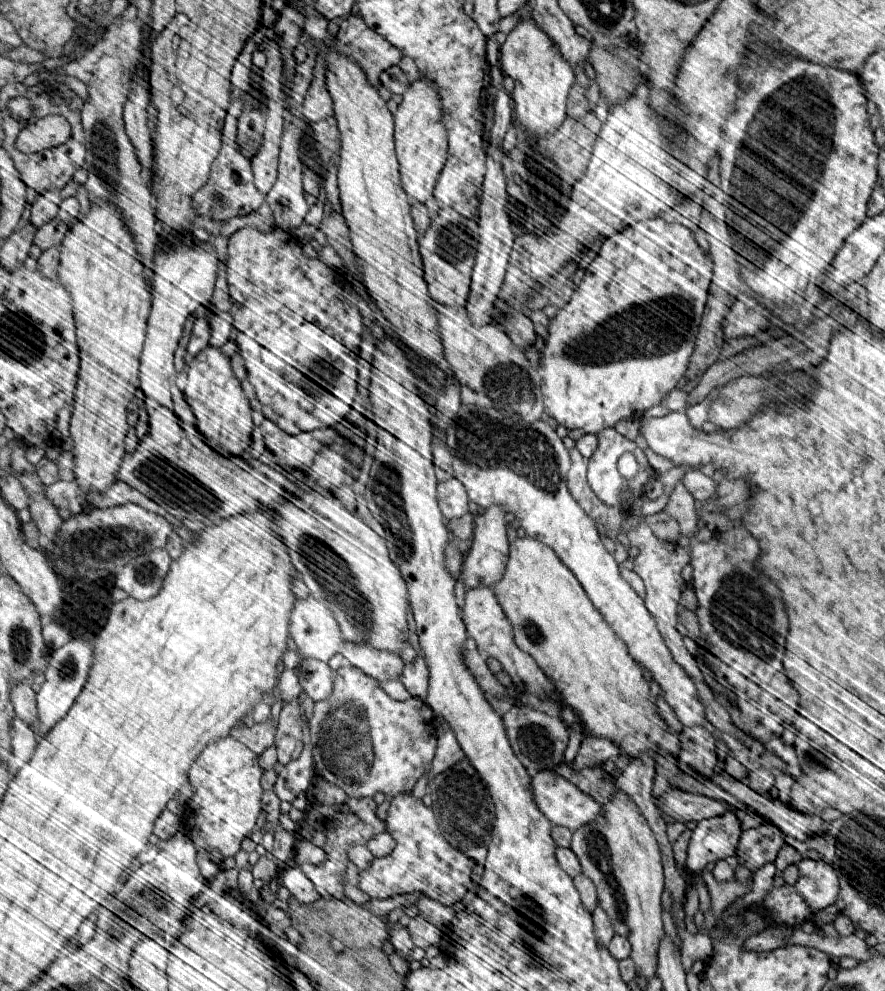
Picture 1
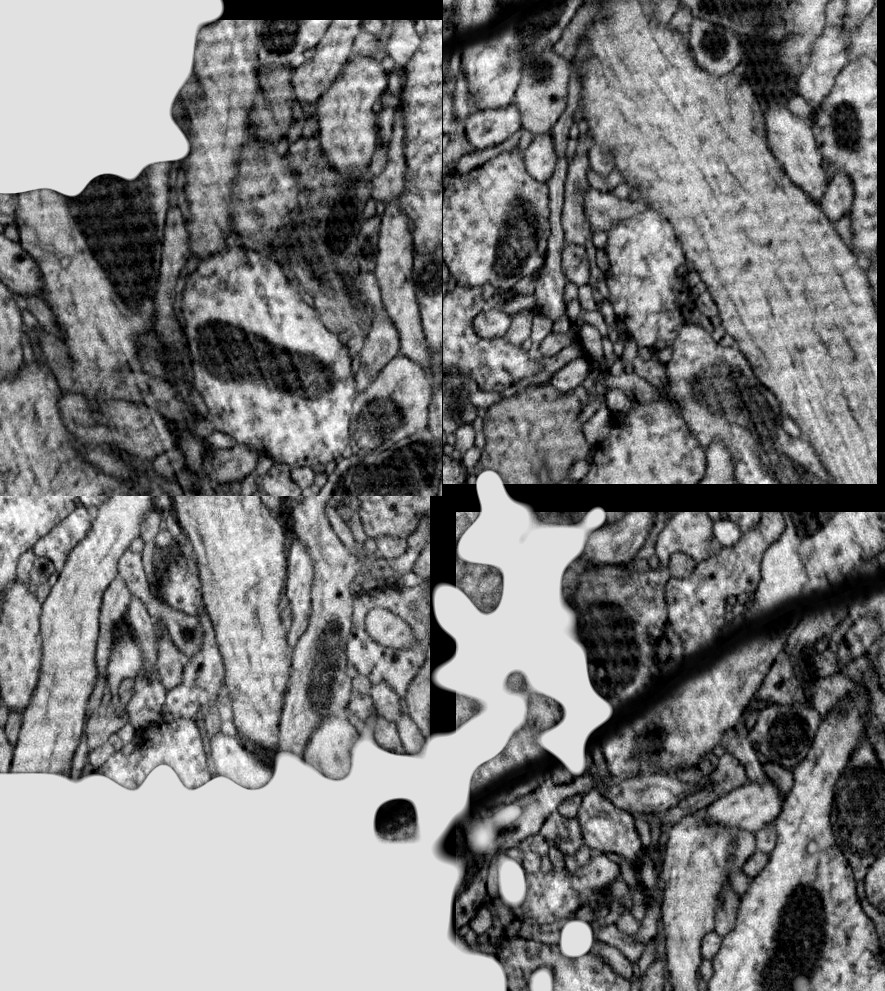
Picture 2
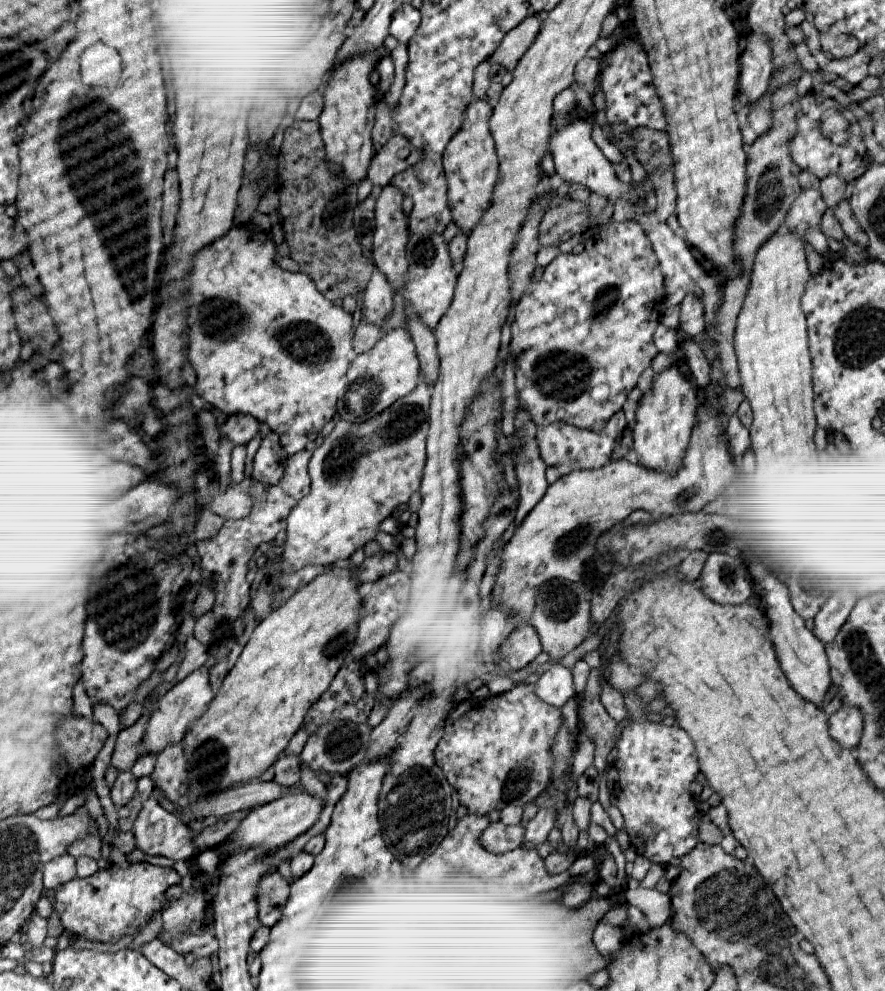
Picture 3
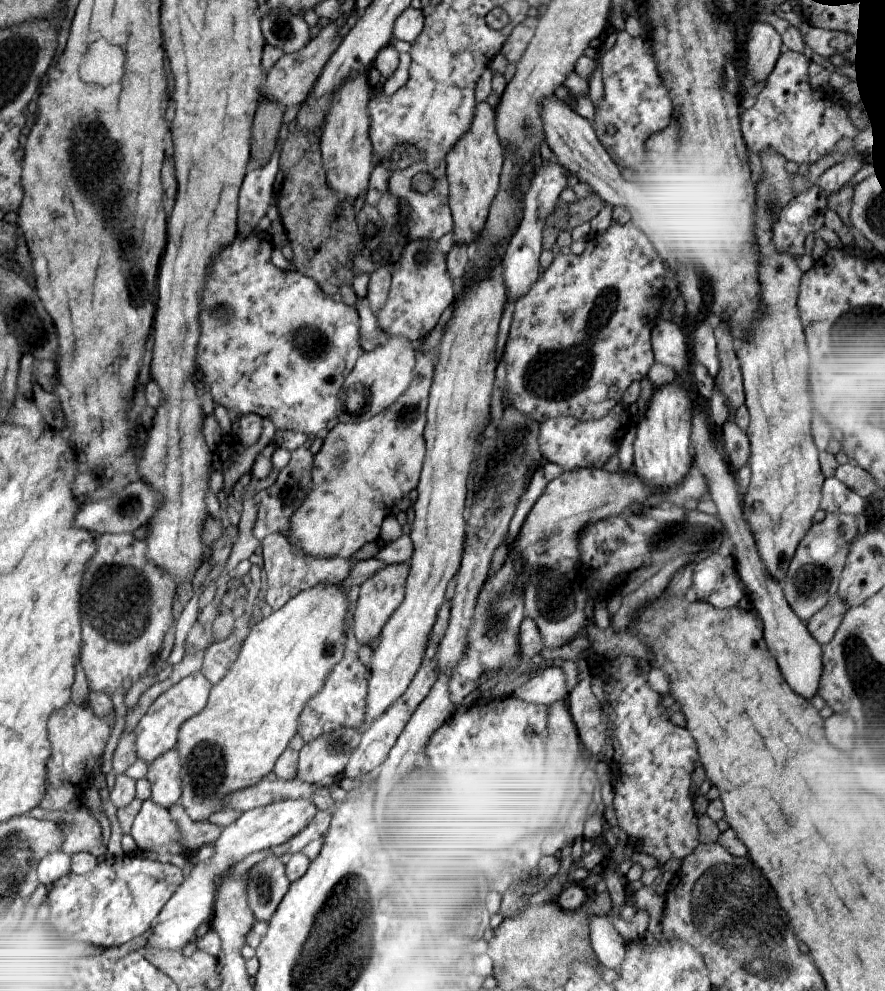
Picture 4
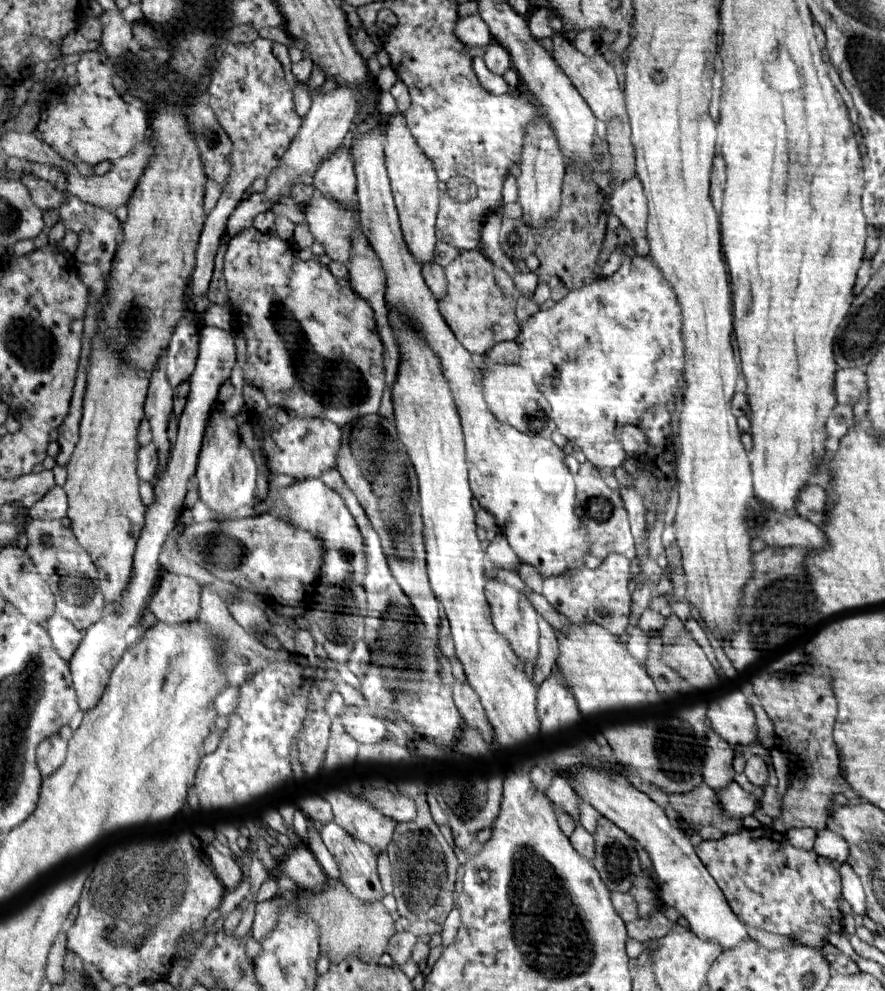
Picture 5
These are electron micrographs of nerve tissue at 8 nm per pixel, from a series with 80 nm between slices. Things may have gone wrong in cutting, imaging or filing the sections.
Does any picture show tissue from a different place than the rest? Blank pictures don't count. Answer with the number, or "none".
none

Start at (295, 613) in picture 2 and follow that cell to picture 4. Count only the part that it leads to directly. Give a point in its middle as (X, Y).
(763, 48)

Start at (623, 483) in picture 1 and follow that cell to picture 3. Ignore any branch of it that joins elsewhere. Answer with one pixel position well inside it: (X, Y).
(270, 461)

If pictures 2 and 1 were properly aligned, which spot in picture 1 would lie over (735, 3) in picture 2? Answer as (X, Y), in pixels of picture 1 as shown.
(127, 535)

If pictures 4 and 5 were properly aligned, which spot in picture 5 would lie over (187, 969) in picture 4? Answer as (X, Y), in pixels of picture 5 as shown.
(692, 953)

